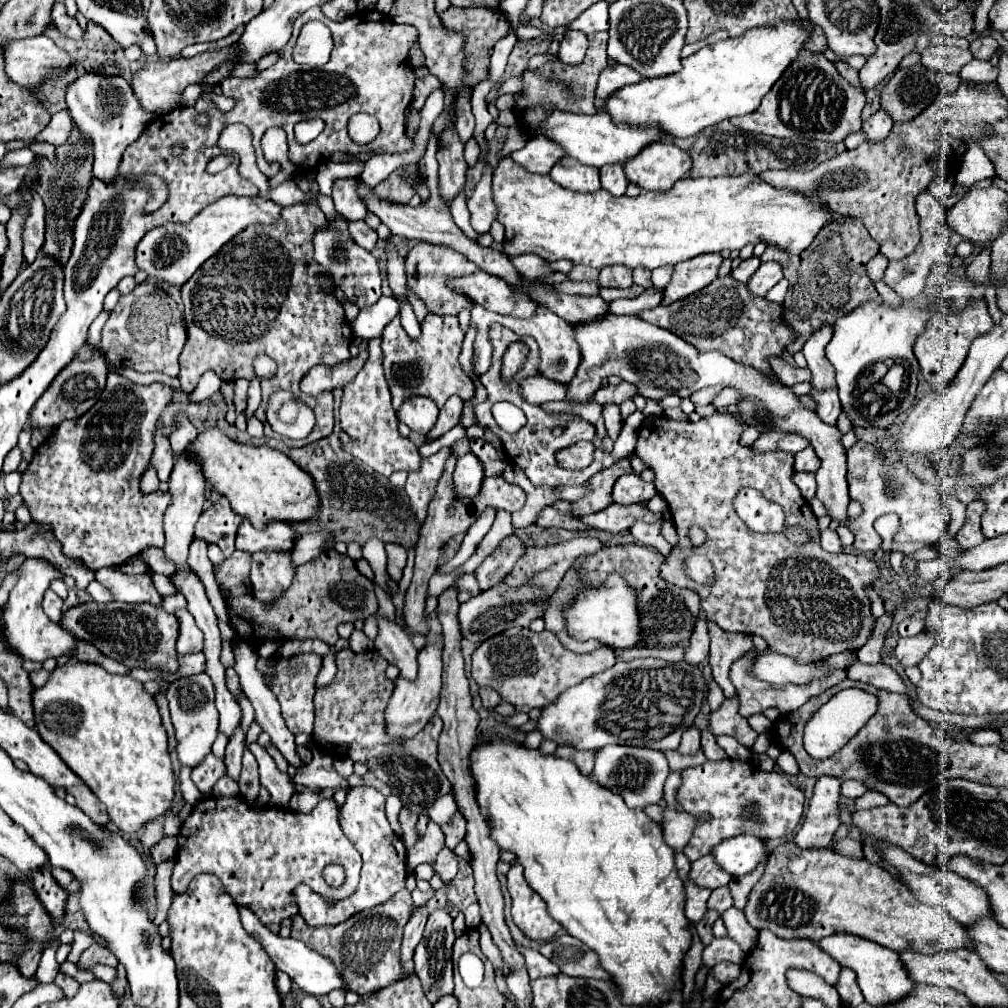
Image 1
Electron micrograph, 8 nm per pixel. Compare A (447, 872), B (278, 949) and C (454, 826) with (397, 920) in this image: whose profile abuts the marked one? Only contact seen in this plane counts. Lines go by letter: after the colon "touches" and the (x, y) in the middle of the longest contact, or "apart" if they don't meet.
A: apart
B: touches (324, 956)
C: apart

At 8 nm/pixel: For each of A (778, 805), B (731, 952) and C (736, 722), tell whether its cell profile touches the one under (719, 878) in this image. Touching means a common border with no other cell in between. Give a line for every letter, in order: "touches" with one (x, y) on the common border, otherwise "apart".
A: touches (701, 856)
B: apart
C: apart

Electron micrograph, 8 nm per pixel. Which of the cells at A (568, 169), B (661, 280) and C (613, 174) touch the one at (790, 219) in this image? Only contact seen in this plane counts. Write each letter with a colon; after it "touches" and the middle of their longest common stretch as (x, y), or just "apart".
A: touches (569, 188)
B: touches (663, 266)
C: touches (612, 194)

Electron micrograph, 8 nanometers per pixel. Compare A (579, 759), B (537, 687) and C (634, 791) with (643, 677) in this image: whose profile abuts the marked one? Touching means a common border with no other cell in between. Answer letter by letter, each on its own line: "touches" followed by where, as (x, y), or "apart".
A: touches (576, 748)
B: touches (578, 683)
C: touches (631, 746)

